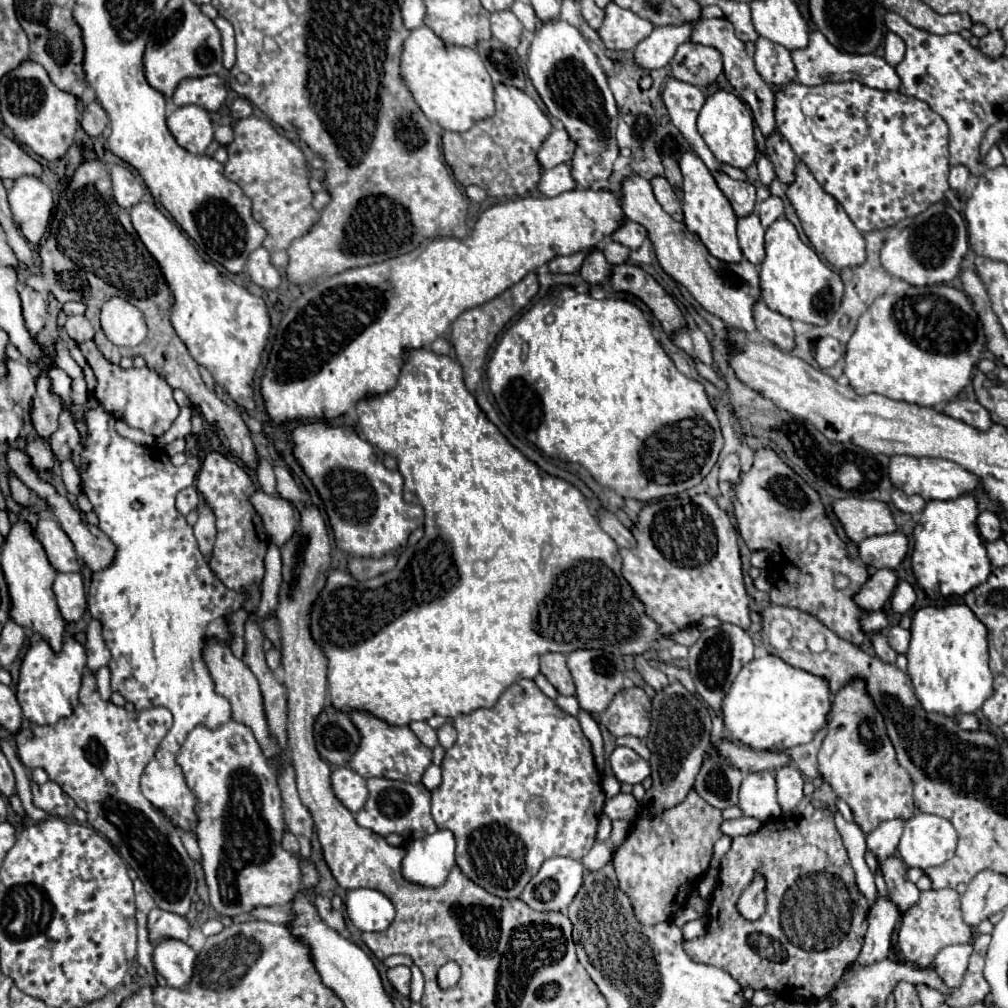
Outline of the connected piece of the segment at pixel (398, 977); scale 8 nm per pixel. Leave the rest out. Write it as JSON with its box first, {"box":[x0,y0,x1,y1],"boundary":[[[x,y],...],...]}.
{"box":[387,967,411,995],"boundary":[[[391,967],[387,971],[387,977],[391,981],[391,985],[401,993],[401,995],[409,995],[409,983],[411,983],[411,971],[409,967]]]}

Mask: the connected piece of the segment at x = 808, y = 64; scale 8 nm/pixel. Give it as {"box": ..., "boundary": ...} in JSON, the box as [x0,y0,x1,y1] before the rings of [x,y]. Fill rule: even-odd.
{"box":[791,31,901,91],"boundary":[[[813,31],[809,37],[809,47],[805,49],[797,49],[791,51],[793,61],[795,61],[795,69],[797,69],[797,81],[813,87],[813,85],[823,85],[823,83],[843,83],[843,81],[859,81],[867,87],[873,89],[887,89],[887,91],[895,91],[901,85],[899,75],[895,73],[895,69],[883,59],[877,57],[873,53],[867,55],[851,55],[845,51],[839,51],[835,45],[831,45],[827,41],[827,37],[821,31]]]}

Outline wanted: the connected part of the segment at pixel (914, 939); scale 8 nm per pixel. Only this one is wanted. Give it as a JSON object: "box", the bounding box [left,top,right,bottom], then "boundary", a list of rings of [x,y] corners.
{"box":[897,889,971,969],"boundary":[[[929,889],[921,891],[919,903],[909,909],[901,919],[897,945],[901,955],[921,969],[929,969],[939,949],[955,943],[969,943],[971,927],[961,919],[961,895],[955,889]]]}

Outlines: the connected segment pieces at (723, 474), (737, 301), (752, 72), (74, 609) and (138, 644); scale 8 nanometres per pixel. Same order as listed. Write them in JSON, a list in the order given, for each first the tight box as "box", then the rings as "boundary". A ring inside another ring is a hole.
[{"box":[719,453,739,483],"boundary":[[[731,453],[731,455],[727,455],[725,459],[723,459],[723,463],[721,463],[721,469],[719,469],[719,479],[721,481],[731,481],[731,483],[735,483],[737,481],[737,477],[739,477],[739,457],[737,457],[737,453]]]},{"box":[621,173,761,331],"boundary":[[[635,173],[627,175],[621,183],[621,209],[627,219],[641,223],[647,229],[647,237],[651,239],[653,247],[657,249],[659,265],[667,275],[671,275],[677,283],[687,287],[687,291],[695,297],[695,301],[709,313],[721,317],[729,327],[741,329],[741,331],[755,331],[753,321],[753,303],[761,295],[759,287],[759,271],[749,261],[739,263],[721,263],[715,259],[707,247],[701,243],[701,239],[691,233],[685,223],[679,223],[667,215],[661,205],[657,203],[651,183]]]},{"box":[689,19,777,137],"boundary":[[[699,19],[697,23],[693,23],[693,31],[691,31],[691,39],[689,41],[691,43],[699,43],[699,45],[711,45],[711,47],[715,47],[721,53],[723,65],[725,65],[725,77],[733,85],[733,89],[739,93],[739,97],[749,105],[749,109],[753,113],[753,121],[761,129],[763,137],[777,133],[777,123],[775,123],[775,93],[761,79],[761,75],[757,73],[753,59],[747,55],[743,41],[737,39],[731,23],[727,19]]]},{"box":[53,573,85,621],"boundary":[[[57,573],[53,591],[65,621],[79,621],[85,613],[85,587],[79,573]]]},{"box":[47,367,261,829],"boundary":[[[51,367],[47,371],[47,377],[51,381],[51,393],[57,395],[63,403],[63,411],[59,415],[59,427],[47,439],[47,443],[59,463],[63,463],[65,459],[73,459],[83,481],[81,489],[89,497],[93,511],[99,517],[99,529],[113,541],[113,545],[117,545],[113,563],[105,567],[103,571],[93,573],[89,595],[87,595],[89,613],[93,619],[101,623],[105,645],[109,647],[113,655],[109,661],[111,689],[121,693],[129,703],[133,703],[137,711],[153,707],[153,705],[163,705],[173,713],[173,727],[161,741],[151,763],[145,767],[145,773],[141,777],[141,791],[175,825],[183,829],[193,829],[197,821],[195,817],[197,799],[191,793],[191,789],[185,785],[183,771],[175,763],[175,757],[193,727],[207,725],[215,729],[231,719],[231,705],[225,697],[215,693],[213,679],[209,675],[209,669],[201,653],[209,639],[229,643],[231,633],[229,633],[227,617],[233,615],[241,607],[247,611],[253,611],[261,601],[261,589],[259,585],[247,585],[241,591],[227,589],[209,569],[205,557],[199,551],[197,539],[193,535],[193,527],[185,521],[185,517],[175,507],[177,493],[185,487],[191,487],[195,483],[195,475],[201,469],[201,461],[197,455],[191,455],[185,465],[175,467],[169,455],[165,453],[165,449],[143,447],[121,437],[115,431],[115,417],[109,415],[95,397],[89,397],[83,405],[81,421],[87,425],[87,435],[81,437],[77,429],[77,417],[71,409],[73,379],[59,367]],[[133,501],[141,501],[143,507],[133,509]]]}]

